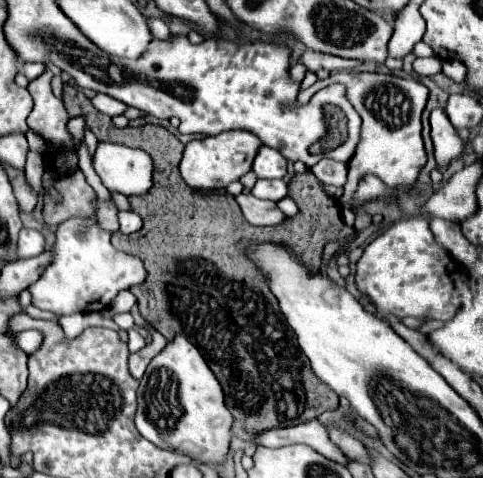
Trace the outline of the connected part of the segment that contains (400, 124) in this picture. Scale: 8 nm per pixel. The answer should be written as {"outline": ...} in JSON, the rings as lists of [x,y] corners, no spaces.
{"outline":[[[336,71],[324,79],[324,87],[330,83],[344,83],[348,87],[348,99],[362,117],[360,143],[354,157],[348,161],[348,181],[340,203],[350,201],[360,179],[364,175],[380,177],[388,187],[414,185],[422,167],[426,165],[426,151],[422,143],[420,115],[428,99],[428,89],[416,79],[400,79],[382,73],[346,73]]]}

